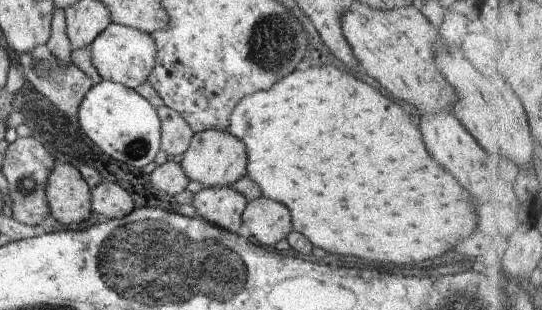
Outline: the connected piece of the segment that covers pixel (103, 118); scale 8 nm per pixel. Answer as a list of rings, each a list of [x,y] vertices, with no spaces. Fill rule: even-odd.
[[[103,79],[93,85],[85,94],[77,115],[93,144],[119,162],[142,169],[153,162],[160,151],[161,120],[156,108],[124,84]]]

